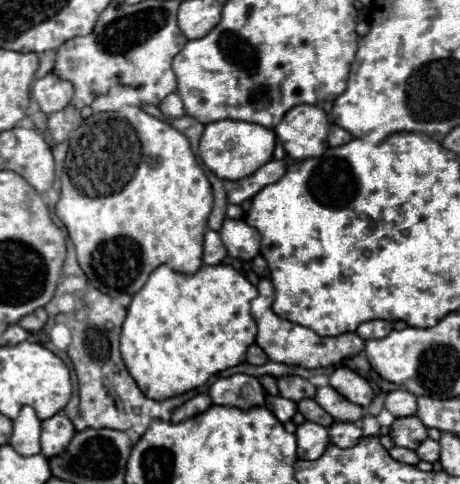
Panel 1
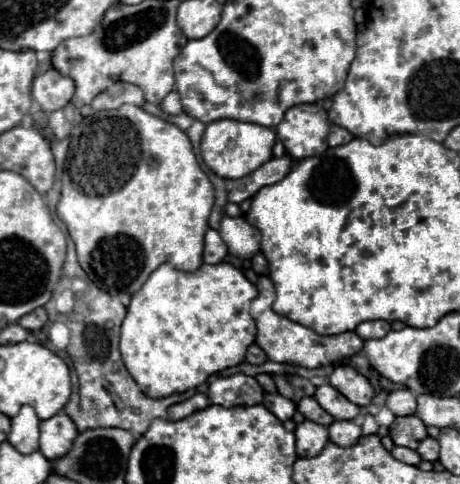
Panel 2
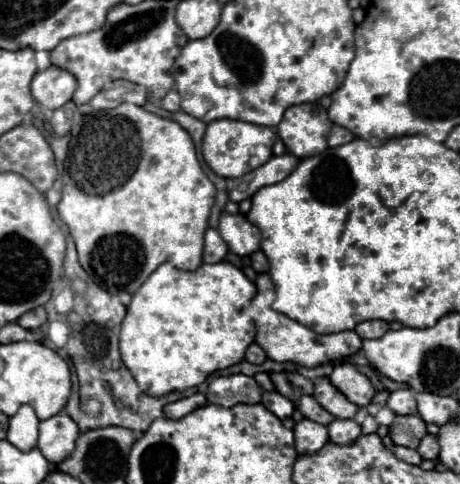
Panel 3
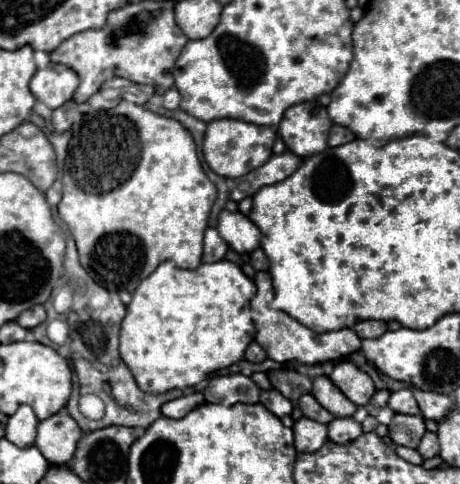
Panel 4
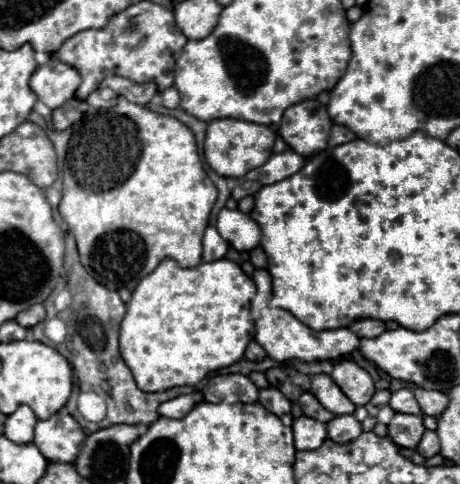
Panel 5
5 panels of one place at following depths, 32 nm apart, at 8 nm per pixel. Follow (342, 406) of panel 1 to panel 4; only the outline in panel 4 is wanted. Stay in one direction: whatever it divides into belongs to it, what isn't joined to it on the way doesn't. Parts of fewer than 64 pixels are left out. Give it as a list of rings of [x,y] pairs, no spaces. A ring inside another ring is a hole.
[[[328,376],[314,378],[314,390],[312,396],[336,418],[350,418],[356,412],[356,404],[352,404],[334,384]]]

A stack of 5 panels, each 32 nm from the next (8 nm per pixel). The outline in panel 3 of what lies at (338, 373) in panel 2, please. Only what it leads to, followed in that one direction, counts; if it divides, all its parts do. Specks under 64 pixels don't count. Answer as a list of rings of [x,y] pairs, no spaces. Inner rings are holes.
[[[336,364],[330,382],[356,406],[368,406],[374,396],[374,386],[352,364]]]

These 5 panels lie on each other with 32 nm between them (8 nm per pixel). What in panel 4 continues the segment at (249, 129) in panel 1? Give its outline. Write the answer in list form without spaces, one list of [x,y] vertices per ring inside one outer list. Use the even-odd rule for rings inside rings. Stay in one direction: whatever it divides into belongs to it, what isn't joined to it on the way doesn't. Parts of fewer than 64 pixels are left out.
[[[224,118],[224,120],[208,122],[202,152],[204,152],[204,160],[216,174],[224,178],[240,178],[250,170],[258,168],[260,164],[264,164],[272,156],[274,140],[276,140],[276,130],[270,126],[256,126],[242,120]]]

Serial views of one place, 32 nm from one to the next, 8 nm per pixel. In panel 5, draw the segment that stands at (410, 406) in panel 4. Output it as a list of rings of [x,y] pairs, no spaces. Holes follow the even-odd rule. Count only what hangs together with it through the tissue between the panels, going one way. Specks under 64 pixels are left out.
[[[410,388],[396,390],[390,398],[390,408],[394,412],[402,412],[402,414],[420,414],[420,406],[416,404],[416,398]]]

